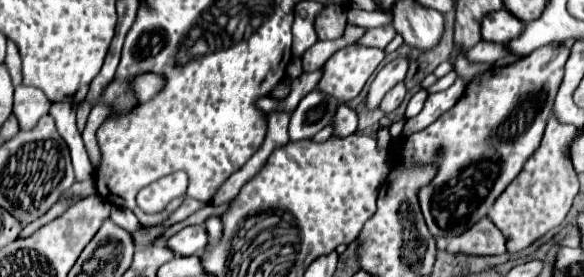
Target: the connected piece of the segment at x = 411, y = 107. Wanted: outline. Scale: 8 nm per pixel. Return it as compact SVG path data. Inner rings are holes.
M420 89L420 91L410 99L410 103L408 103L408 107L406 107L406 113L404 113L404 119L410 119L410 117L418 115L418 113L422 111L422 105L424 105L426 97L428 97L428 93L426 93L424 89Z

